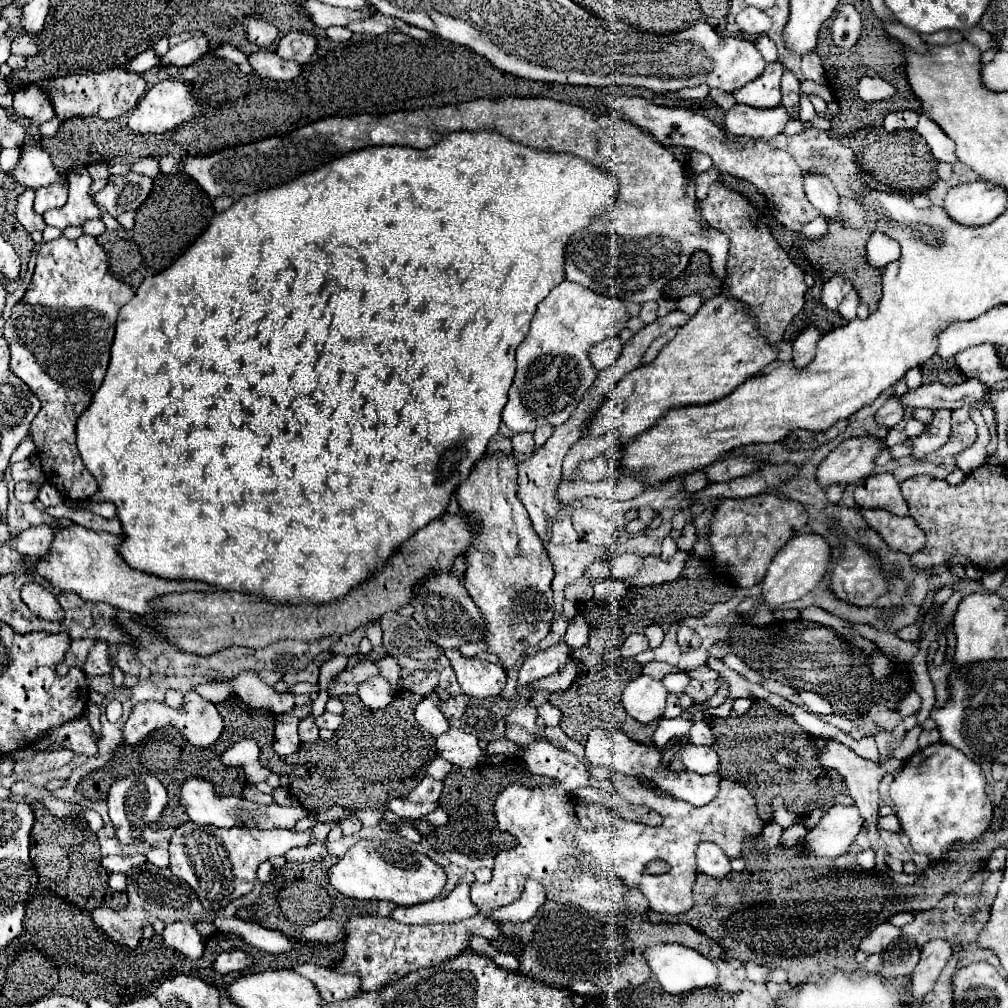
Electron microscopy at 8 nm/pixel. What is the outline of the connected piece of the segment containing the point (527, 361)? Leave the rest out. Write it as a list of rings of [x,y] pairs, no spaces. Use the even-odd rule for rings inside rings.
[[[568,280],[558,284],[550,292],[550,296],[546,296],[538,304],[536,314],[530,324],[530,332],[516,350],[516,362],[518,362],[516,378],[508,392],[508,404],[502,410],[502,422],[514,434],[534,432],[538,426],[544,426],[544,424],[550,424],[550,426],[564,424],[570,418],[572,410],[578,406],[578,402],[582,400],[582,394],[586,392],[586,388],[590,388],[590,384],[596,380],[596,374],[598,374],[598,370],[592,366],[590,356],[588,356],[590,346],[606,340],[614,334],[620,334],[620,330],[626,328],[628,320],[630,320],[630,316],[628,316],[622,300],[612,298],[612,296],[600,296],[600,294],[590,292],[588,288],[572,284]]]

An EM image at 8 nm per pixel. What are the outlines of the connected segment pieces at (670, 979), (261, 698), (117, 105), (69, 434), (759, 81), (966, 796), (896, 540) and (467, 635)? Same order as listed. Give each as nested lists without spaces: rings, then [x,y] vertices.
[[[652,944],[644,958],[660,986],[670,994],[682,994],[702,986],[714,986],[718,968],[706,956],[686,950],[682,944]]]
[[[254,670],[238,672],[230,684],[234,694],[250,708],[264,708],[274,714],[282,714],[294,706],[294,696],[290,692],[276,692],[272,686],[262,682]]]
[[[114,68],[102,74],[72,74],[72,76],[60,76],[54,80],[44,80],[42,88],[50,94],[56,116],[60,120],[66,120],[72,116],[94,116],[94,114],[100,114],[100,118],[108,120],[134,108],[140,96],[144,96],[146,84],[140,74],[130,74],[122,68]]]
[[[82,234],[76,240],[60,236],[58,240],[44,242],[38,250],[32,284],[26,296],[12,310],[10,368],[42,402],[42,408],[30,426],[30,440],[36,444],[36,454],[40,458],[46,480],[68,500],[86,500],[98,492],[98,482],[86,470],[76,448],[76,420],[84,410],[88,410],[94,392],[104,380],[110,360],[110,346],[114,340],[116,314],[132,296],[134,290],[108,272],[106,252],[94,236]]]
[[[780,62],[768,64],[762,76],[748,82],[744,88],[734,92],[736,102],[756,104],[756,108],[776,108],[780,106],[780,78],[784,70]]]
[[[936,742],[924,750],[918,750],[912,758],[908,758],[902,770],[896,774],[894,782],[890,784],[890,798],[896,808],[896,816],[904,834],[910,838],[912,850],[916,854],[926,856],[930,862],[948,860],[948,852],[958,842],[972,842],[976,840],[992,820],[992,804],[984,792],[986,780],[980,764],[968,760],[960,750],[952,748],[950,744]]]
[[[860,510],[866,522],[888,542],[890,548],[914,554],[924,546],[924,532],[918,528],[918,524],[906,516],[892,516],[884,510]]]
[[[436,572],[434,576],[420,580],[412,588],[412,598],[410,598],[410,604],[414,606],[412,618],[428,634],[428,638],[444,650],[458,648],[460,644],[468,642],[478,642],[484,638],[486,632],[480,610],[476,608],[476,604],[462,586],[464,584],[456,576],[450,576],[450,572]]]

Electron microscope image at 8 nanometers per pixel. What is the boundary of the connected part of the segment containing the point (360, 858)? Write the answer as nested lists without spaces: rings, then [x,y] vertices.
[[[360,840],[330,868],[330,882],[344,896],[360,900],[390,900],[398,906],[414,906],[434,900],[442,892],[446,872],[428,856],[414,852],[396,840]]]

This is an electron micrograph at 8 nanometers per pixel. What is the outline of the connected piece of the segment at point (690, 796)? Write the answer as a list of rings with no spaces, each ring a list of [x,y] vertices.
[[[666,768],[666,792],[680,800],[686,800],[696,806],[704,806],[714,800],[718,792],[720,778],[716,774],[694,774],[688,770],[674,772]]]

